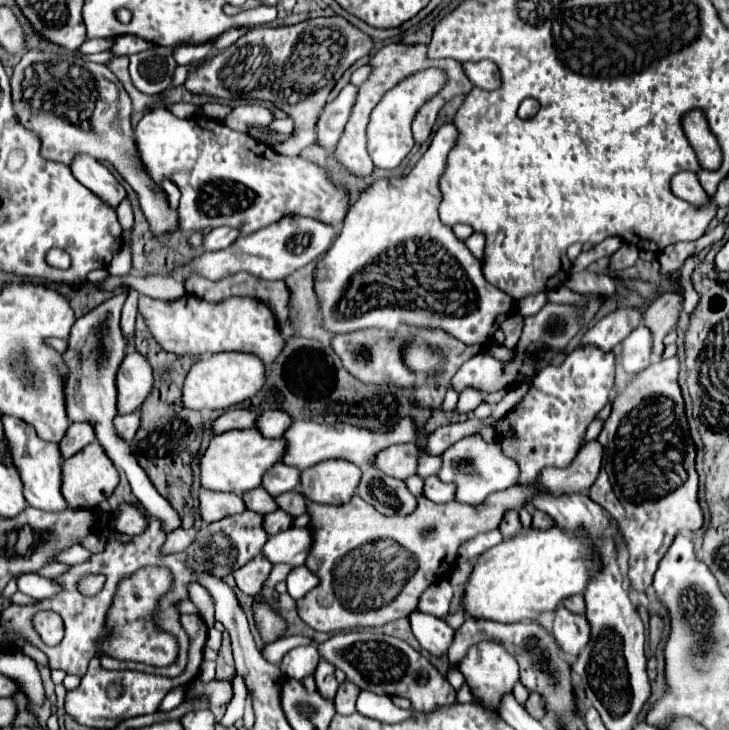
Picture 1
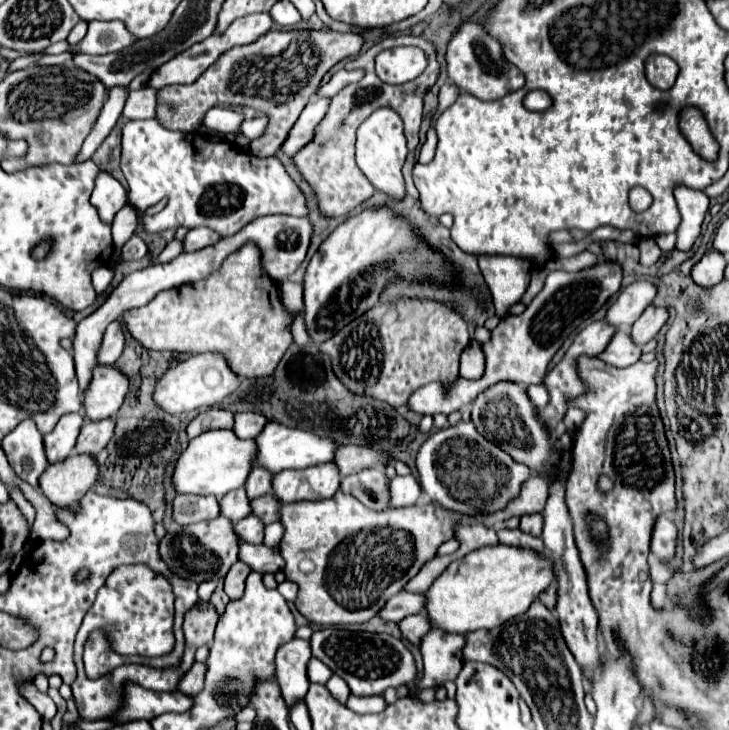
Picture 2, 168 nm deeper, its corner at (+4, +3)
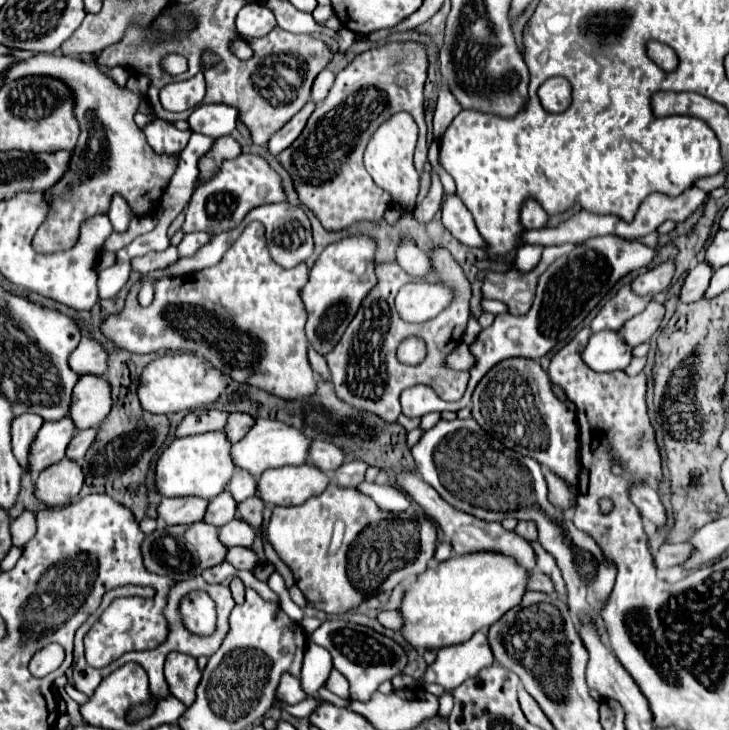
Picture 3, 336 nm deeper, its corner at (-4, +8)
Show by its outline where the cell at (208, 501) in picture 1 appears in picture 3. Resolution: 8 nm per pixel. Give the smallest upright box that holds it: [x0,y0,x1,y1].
[156,498,208,526]

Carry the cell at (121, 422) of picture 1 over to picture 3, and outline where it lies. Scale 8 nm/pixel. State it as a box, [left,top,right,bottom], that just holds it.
[66,428,96,462]

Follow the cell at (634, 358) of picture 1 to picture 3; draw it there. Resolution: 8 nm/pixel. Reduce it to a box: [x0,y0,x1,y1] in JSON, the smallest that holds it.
[582,330,632,372]

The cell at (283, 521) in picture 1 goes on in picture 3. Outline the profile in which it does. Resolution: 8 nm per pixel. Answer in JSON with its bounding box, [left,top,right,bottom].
[218,518,254,548]

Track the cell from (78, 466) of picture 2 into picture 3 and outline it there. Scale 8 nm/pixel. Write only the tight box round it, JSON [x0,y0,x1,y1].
[34,458,84,508]

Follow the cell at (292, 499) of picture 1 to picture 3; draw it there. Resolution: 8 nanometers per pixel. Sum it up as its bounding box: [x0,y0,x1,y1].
[236,496,264,532]

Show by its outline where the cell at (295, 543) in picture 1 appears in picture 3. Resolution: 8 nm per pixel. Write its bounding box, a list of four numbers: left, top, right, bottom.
[224,546,258,570]

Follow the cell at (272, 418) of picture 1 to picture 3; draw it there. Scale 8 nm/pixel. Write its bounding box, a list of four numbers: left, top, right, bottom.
[224,414,254,444]

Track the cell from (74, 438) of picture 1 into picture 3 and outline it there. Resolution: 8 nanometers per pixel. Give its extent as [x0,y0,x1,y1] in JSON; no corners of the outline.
[28,418,76,476]

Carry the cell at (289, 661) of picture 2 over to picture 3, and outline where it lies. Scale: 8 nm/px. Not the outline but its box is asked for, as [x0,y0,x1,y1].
[276,674,306,704]

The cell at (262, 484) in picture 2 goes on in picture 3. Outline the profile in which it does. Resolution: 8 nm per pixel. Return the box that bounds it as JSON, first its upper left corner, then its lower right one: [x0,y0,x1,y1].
[226,470,256,502]

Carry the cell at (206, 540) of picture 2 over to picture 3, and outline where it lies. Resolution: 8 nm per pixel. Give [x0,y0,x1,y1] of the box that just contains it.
[142,522,226,582]

